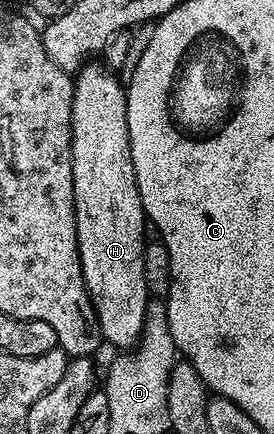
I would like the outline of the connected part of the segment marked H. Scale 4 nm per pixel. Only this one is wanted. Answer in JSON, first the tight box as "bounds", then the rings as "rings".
{"bounds":[72,63,152,351],"rings":[[[87,63],[78,70],[74,77],[72,99],[72,191],[78,254],[86,290],[90,292],[90,301],[94,304],[100,323],[103,342],[107,346],[115,345],[118,351],[130,351],[138,344],[144,327],[146,308],[152,299],[148,283],[144,279],[144,251],[148,244],[145,223],[148,218],[142,206],[132,163],[126,90],[123,82],[105,64],[94,64]]]}

